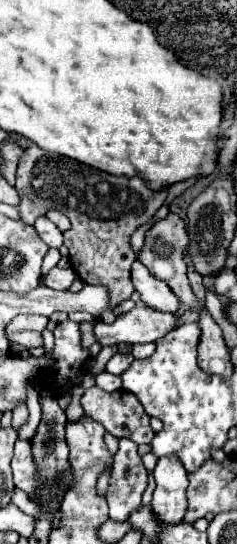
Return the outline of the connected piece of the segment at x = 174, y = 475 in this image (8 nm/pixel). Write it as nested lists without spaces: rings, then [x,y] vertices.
[[[175,454],[161,456],[153,470],[155,492],[153,492],[153,510],[165,518],[165,522],[181,522],[185,516],[185,490],[187,490],[187,470],[181,466],[181,460]]]

